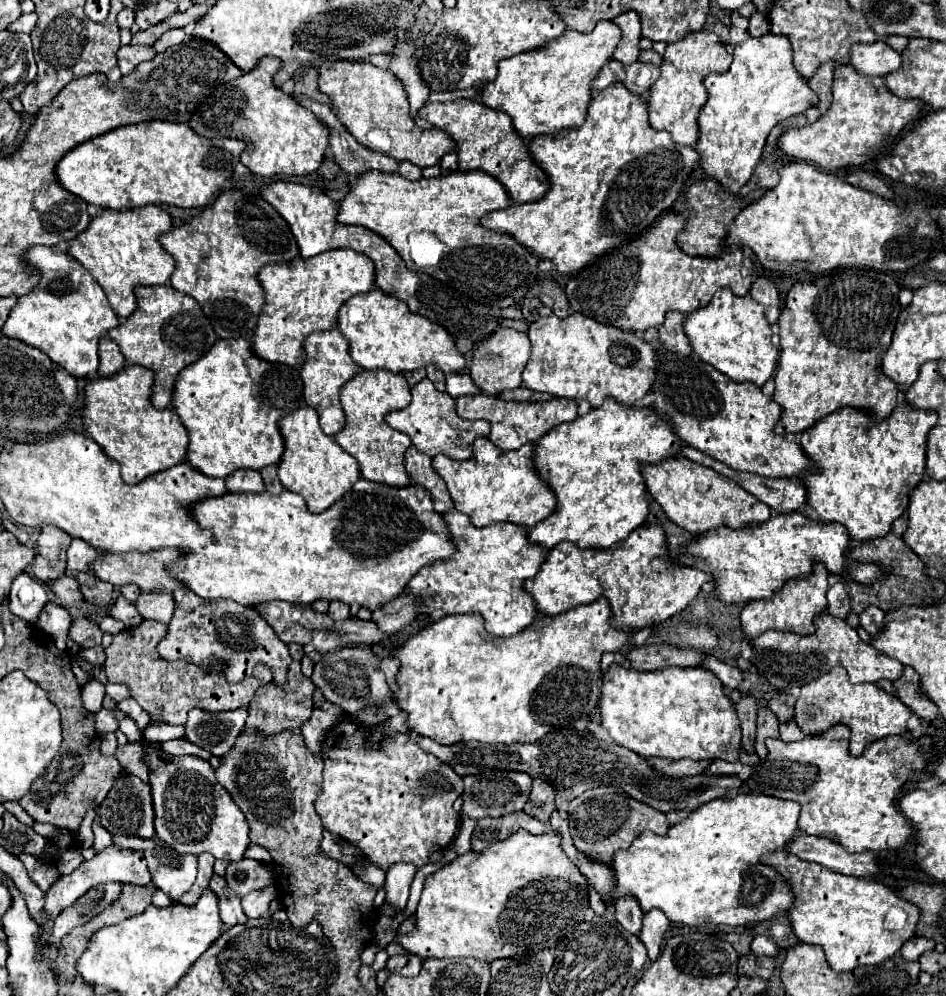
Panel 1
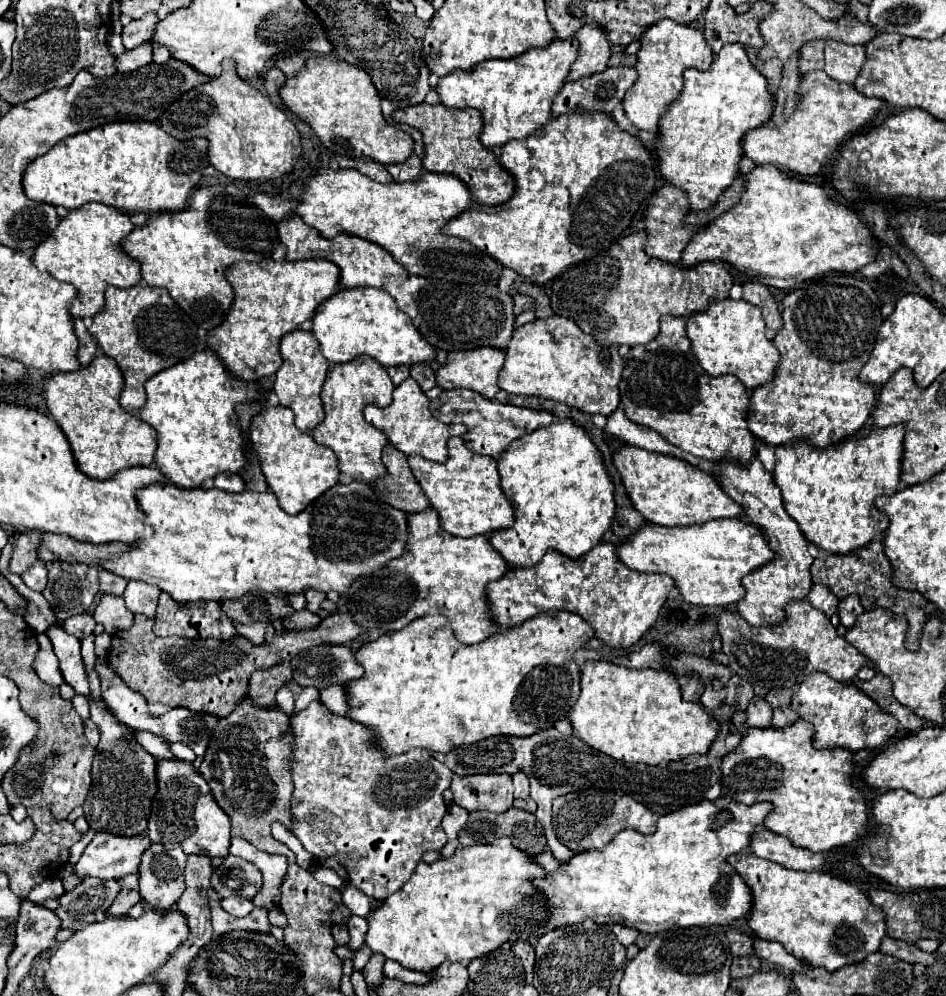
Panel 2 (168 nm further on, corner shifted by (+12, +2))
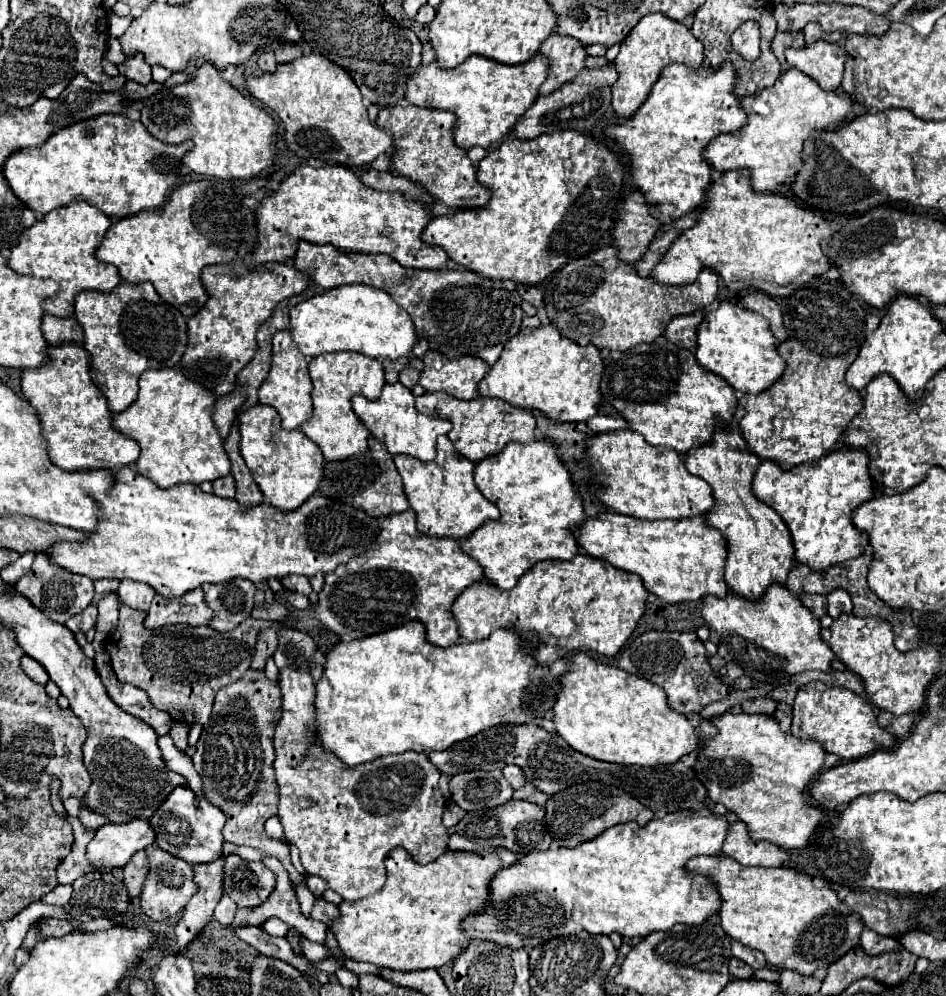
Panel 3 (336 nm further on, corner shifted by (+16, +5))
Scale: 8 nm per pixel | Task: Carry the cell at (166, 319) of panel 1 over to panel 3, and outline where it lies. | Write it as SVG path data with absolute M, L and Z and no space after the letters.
M124 282L112 292L80 292L74 308L74 316L84 328L84 348L92 356L96 384L116 414L136 400L138 378L144 370L176 366L188 346L184 316L162 302L150 282L138 286Z

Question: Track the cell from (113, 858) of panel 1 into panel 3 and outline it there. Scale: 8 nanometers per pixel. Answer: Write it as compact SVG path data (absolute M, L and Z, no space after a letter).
M132 820L128 824L104 824L96 830L86 848L86 858L94 866L108 870L124 868L132 854L154 844L154 830L148 820Z

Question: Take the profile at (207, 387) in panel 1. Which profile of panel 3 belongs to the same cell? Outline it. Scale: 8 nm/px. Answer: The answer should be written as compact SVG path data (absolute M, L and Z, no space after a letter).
M178 368L146 370L140 376L140 392L134 404L114 416L114 428L128 438L134 438L142 452L136 460L138 472L160 488L176 484L202 484L230 474L228 454L224 454L224 440L214 426L212 408L218 396L206 386L192 382Z

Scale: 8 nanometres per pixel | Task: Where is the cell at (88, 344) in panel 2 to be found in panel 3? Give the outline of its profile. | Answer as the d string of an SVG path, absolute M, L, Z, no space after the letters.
M44 314L42 320L42 332L50 346L62 346L62 344L82 344L84 342L84 330L76 322L74 316L70 318L56 318L52 314Z

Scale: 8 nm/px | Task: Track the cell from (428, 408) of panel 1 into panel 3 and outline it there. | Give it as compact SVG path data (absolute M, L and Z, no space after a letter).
M386 384L378 400L368 400L364 396L352 398L352 408L358 418L366 424L366 428L382 440L390 454L408 454L422 462L430 462L436 458L436 437L446 435L452 429L448 420L420 414L414 406L414 394L404 384Z

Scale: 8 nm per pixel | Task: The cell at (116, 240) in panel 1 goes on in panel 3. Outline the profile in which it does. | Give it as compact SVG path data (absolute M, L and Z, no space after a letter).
M86 202L56 208L22 234L18 246L12 250L8 266L12 266L12 270L18 274L52 278L54 282L58 282L60 290L58 294L44 302L44 310L52 316L68 318L74 314L74 298L78 292L82 290L110 292L122 282L120 272L116 272L112 264L106 262L102 264L96 258L96 250L110 226L112 220Z

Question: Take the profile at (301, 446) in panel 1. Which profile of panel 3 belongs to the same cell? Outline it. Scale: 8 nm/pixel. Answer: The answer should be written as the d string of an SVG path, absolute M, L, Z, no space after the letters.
M258 404L254 408L238 412L240 420L240 452L246 460L256 484L260 486L264 498L278 510L290 512L304 504L324 476L324 456L322 450L300 430L284 430L280 426L280 416L272 406Z

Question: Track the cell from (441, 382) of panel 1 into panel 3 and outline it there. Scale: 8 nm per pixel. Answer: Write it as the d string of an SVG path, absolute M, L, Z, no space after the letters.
M410 358L408 366L400 372L400 382L406 386L406 388L412 388L418 384L418 378L420 378L420 370L424 370L424 364L420 358Z

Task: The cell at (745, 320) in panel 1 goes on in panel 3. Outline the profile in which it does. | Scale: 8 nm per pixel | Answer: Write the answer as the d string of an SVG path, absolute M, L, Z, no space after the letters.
M720 302L716 310L710 310L698 326L696 360L706 370L726 378L734 390L746 394L758 394L772 386L784 372L786 362L776 352L776 340L768 328L768 320L756 312L746 310L734 302Z

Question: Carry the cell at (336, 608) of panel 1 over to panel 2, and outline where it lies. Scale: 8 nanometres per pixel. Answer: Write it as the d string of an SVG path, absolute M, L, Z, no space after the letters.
M306 589L304 595L306 595L306 609L312 611L312 613L318 613L320 611L320 603L326 599L326 593L318 591L318 589Z

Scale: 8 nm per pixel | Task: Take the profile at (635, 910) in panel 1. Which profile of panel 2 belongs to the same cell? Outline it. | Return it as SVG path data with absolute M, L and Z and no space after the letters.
M612 925L612 931L614 931L616 939L618 939L624 947L630 947L630 945L636 941L636 937L638 937L638 931L636 931L636 929L628 929L628 927L624 927L624 925Z

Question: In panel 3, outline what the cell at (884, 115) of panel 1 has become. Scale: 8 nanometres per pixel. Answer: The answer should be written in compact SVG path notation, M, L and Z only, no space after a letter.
M790 68L772 88L764 88L742 98L742 108L748 114L746 126L734 134L720 134L714 138L708 144L704 158L714 170L722 172L732 168L750 168L754 190L772 192L780 184L796 178L802 166L802 146L812 132L834 128L846 120L852 110L852 98L842 90L824 92L816 80L810 80L796 68Z

